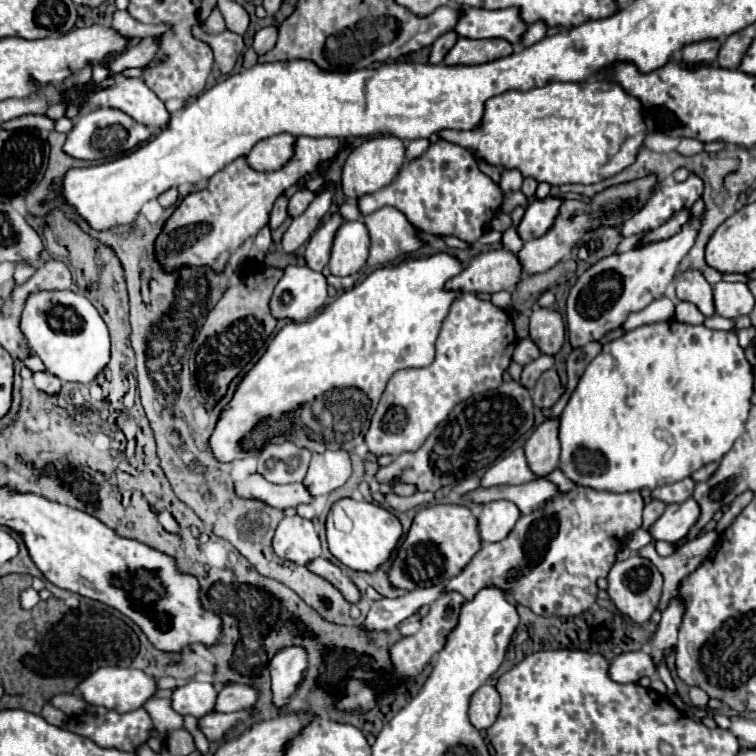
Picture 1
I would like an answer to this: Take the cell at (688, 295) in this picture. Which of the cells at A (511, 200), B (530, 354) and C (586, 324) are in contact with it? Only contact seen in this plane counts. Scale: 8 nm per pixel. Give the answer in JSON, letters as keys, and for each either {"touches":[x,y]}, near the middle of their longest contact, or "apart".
{"A":"apart","B":"apart","C":{"touches":[674,278]}}

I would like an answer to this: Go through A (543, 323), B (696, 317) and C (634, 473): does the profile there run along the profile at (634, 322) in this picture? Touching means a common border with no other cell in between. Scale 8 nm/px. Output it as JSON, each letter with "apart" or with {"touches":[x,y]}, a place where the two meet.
{"A":"apart","B":{"touches":[674,309]},"C":{"touches":[649,323]}}

